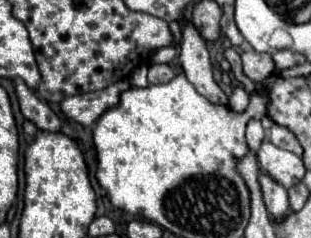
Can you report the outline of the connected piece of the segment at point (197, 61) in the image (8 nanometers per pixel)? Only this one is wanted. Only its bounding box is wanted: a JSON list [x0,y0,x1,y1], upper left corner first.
[179,25,229,105]

